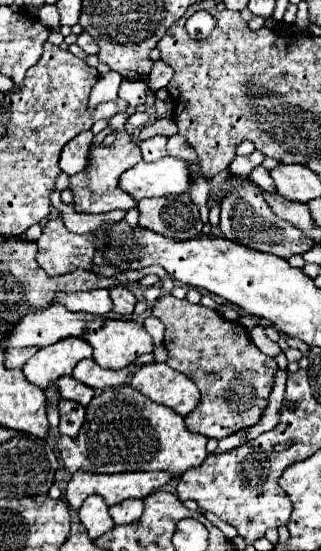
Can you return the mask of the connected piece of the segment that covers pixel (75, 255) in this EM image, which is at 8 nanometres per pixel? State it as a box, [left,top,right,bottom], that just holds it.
[37,219,95,273]

